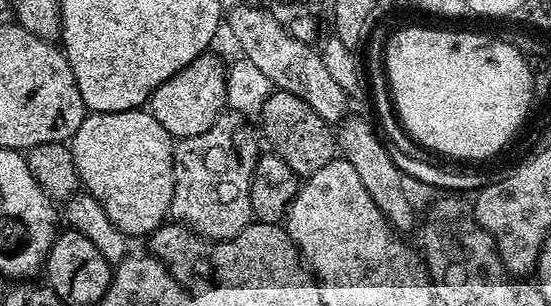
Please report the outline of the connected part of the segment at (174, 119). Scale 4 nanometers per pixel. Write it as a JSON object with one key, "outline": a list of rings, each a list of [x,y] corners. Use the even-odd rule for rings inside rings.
{"outline":[[[213,53],[198,56],[186,69],[174,73],[174,77],[167,79],[150,100],[152,116],[166,129],[173,140],[189,139],[198,133],[206,133],[210,125],[225,110],[227,97],[227,81],[225,79],[226,63]]]}

